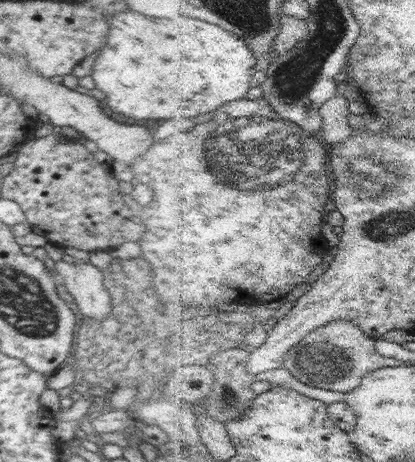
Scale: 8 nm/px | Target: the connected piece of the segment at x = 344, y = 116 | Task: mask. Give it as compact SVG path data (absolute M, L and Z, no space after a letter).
M340 90L337 97L323 106L324 138L329 146L343 144L353 138L355 129L350 126L350 102L345 92Z

